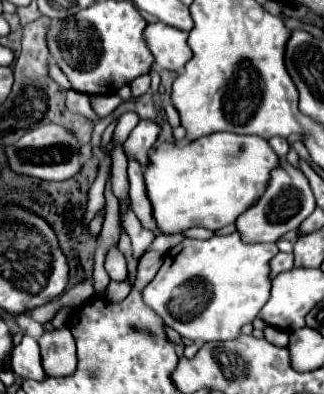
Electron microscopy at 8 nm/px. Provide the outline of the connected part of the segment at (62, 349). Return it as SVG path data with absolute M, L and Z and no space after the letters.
M68 328L44 332L38 340L42 350L42 366L48 376L64 378L76 370L76 344Z

